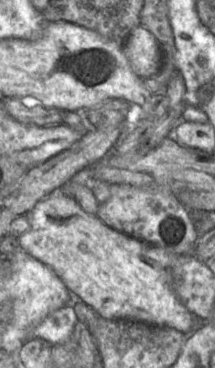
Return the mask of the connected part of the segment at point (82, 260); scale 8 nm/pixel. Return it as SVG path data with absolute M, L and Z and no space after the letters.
M61 189L56 190L47 197L41 199L27 213L27 215L29 216L30 220L30 228L18 238L21 249L50 267L64 282L72 295L75 296L79 301L82 301L90 306L100 317L111 320L132 320L157 326L170 327L184 334L190 334L193 331L195 327L195 321L198 319L178 299L171 286L171 267L173 266L176 257L183 254L169 252L158 246L149 244L145 241L133 238L114 230L113 228L104 224L98 215L86 213L73 196L68 195Z

